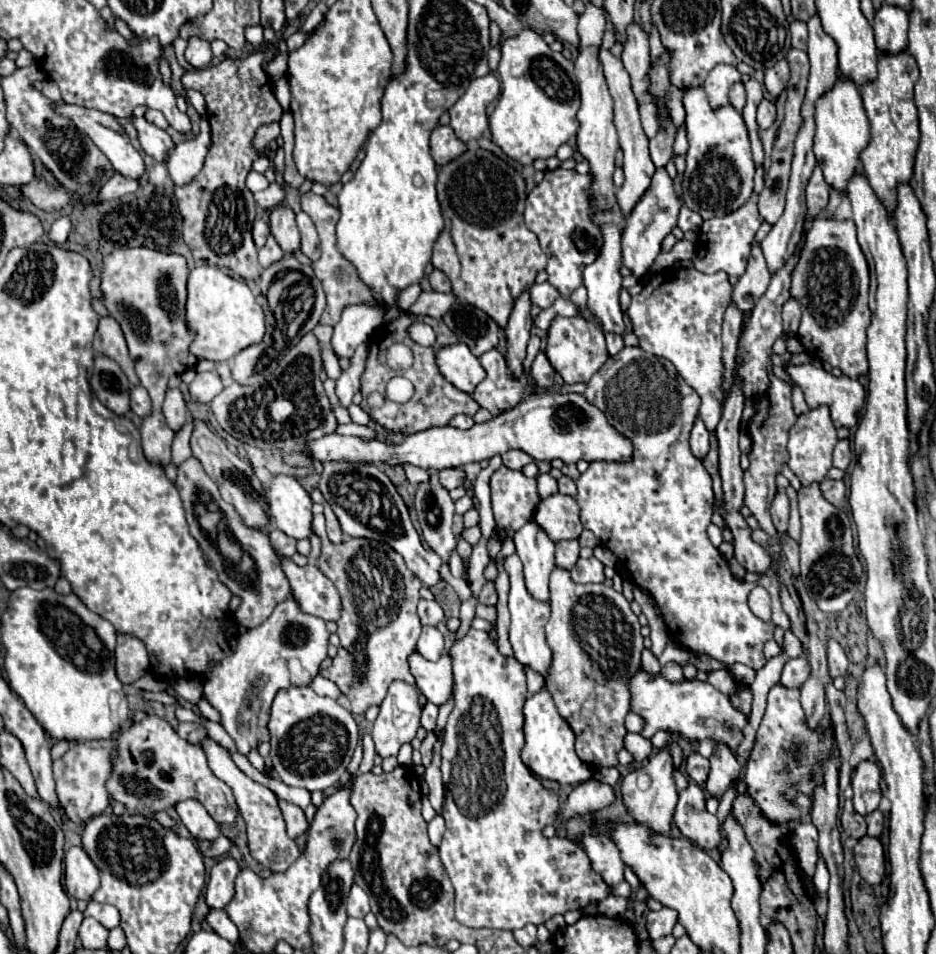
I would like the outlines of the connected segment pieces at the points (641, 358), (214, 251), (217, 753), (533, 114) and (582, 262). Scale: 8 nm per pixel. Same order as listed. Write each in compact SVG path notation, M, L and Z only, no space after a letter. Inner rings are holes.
M623 347L615 357L609 357L607 363L605 363L605 365L591 377L591 381L587 383L587 391L583 393L583 397L585 397L591 405L595 405L597 409L601 409L601 411L605 413L609 425L615 427L617 433L625 435L625 437L633 443L633 447L635 447L633 459L631 459L631 461L627 461L627 463L593 461L593 463L589 463L587 471L575 481L575 485L577 485L577 497L575 497L575 499L577 499L579 509L581 509L581 523L583 523L583 527L585 527L585 529L591 529L591 531L595 533L595 537L601 541L601 545L607 547L607 549L611 549L611 551L623 561L623 565L629 569L629 573L631 573L633 581L637 583L637 587L641 587L641 589L645 589L645 591L649 591L649 593L653 595L653 599L655 599L655 603L657 603L657 607L659 607L659 611L661 611L661 617L663 617L663 621L665 621L665 625L667 625L667 629L669 629L669 635L671 635L671 639L673 639L677 645L683 645L683 647L687 647L689 651L695 651L695 653L699 653L699 655L709 655L709 657L713 657L713 659L717 659L717 661L721 661L721 663L729 663L729 665L731 665L731 663L743 663L743 665L747 665L747 667L761 669L761 667L767 663L767 659L763 657L763 645L765 645L765 641L773 639L773 629L775 629L777 625L783 627L783 629L789 629L789 617L787 617L787 613L783 611L783 605L781 605L781 587L779 587L779 581L777 581L775 575L763 575L757 583L749 583L749 581L739 581L739 579L735 579L733 573L731 573L731 569L729 569L729 565L727 565L727 561L721 557L721 553L719 553L719 551L713 547L713 543L709 541L707 527L709 527L711 515L713 515L711 475L709 475L707 469L703 467L703 461L697 459L697 457L691 453L691 449L689 449L689 433L691 433L691 427L693 427L693 423L695 423L695 419L697 419L699 401L701 401L701 399L699 399L697 393L683 381L683 377L675 371L675 367L673 367L671 363L667 363L667 361L663 361L663 359L651 355L651 353L645 353L641 347ZM755 585L765 587L765 589L769 591L771 599L773 599L773 621L771 621L771 623L765 623L765 621L761 621L759 617L755 617L755 615L751 613L749 605L747 605L749 591L751 591Z
M277 49L257 51L245 59L223 59L217 65L187 71L181 77L183 89L195 89L205 97L207 119L211 125L211 147L205 157L203 169L189 185L175 189L175 199L183 215L183 239L197 261L207 261L217 267L227 267L229 271L233 271L245 281L257 279L261 273L261 265L257 261L257 247L251 237L251 227L253 227L257 211L255 211L253 193L245 187L245 177L251 171L251 163L259 157L255 149L251 147L251 139L259 125L279 121L283 115L283 109L273 93L273 81L269 79L265 71L265 65L273 61L275 55L277 55Z
M207 737L203 741L203 751L209 759L209 767L211 771L221 779L225 781L233 793L235 793L235 799L237 799L237 805L239 805L239 811L245 819L245 825L247 825L247 837L249 837L249 851L253 855L255 861L259 861L265 869L271 869L273 873L281 873L285 871L293 861L299 859L301 855L301 849L299 845L295 843L295 839L291 839L285 831L285 821L283 821L283 815L281 815L281 809L277 805L277 797L271 789L267 789L265 785L259 785L255 783L253 779L249 779L243 771L237 769L237 765L233 763L231 755L227 749L223 749L219 743L215 743L211 737Z
M531 29L507 39L501 47L499 77L503 83L501 99L489 115L493 141L513 159L531 165L535 159L553 157L557 147L575 137L579 129L577 109L579 93L573 61L549 49L549 45Z
M567 169L547 171L543 181L527 197L525 223L539 237L543 253L549 257L549 283L559 289L561 297L569 297L583 283L583 269L597 259L601 249L601 229L591 221L589 209L589 175Z

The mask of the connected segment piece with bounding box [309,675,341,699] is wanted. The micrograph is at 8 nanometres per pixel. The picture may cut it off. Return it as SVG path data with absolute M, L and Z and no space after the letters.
M317 675L317 677L311 681L309 687L311 687L315 693L325 695L325 697L333 697L333 699L337 699L337 697L341 695L341 691L337 689L337 685L333 685L333 681L329 681L329 679L321 677L321 675Z

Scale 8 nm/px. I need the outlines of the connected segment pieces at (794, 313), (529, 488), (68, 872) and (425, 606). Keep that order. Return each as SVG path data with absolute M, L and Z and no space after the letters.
M791 297L783 305L783 329L791 331L791 333L797 333L799 321L801 321L801 303L795 297Z
M501 465L491 475L491 503L497 529L519 531L539 503L535 479Z
M71 847L65 855L65 891L73 899L91 901L99 889L99 871L83 847Z
M421 599L419 601L419 607L417 607L417 613L419 613L419 619L423 625L439 625L445 615L443 615L443 609L437 605L437 601L427 601L427 599Z

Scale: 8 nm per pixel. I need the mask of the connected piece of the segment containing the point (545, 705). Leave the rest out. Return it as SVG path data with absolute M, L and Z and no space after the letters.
M541 689L537 695L525 701L525 747L521 753L523 763L541 779L553 779L565 785L577 785L591 779L591 769L575 753L575 735L569 729L567 721L559 715L553 697L547 689Z

